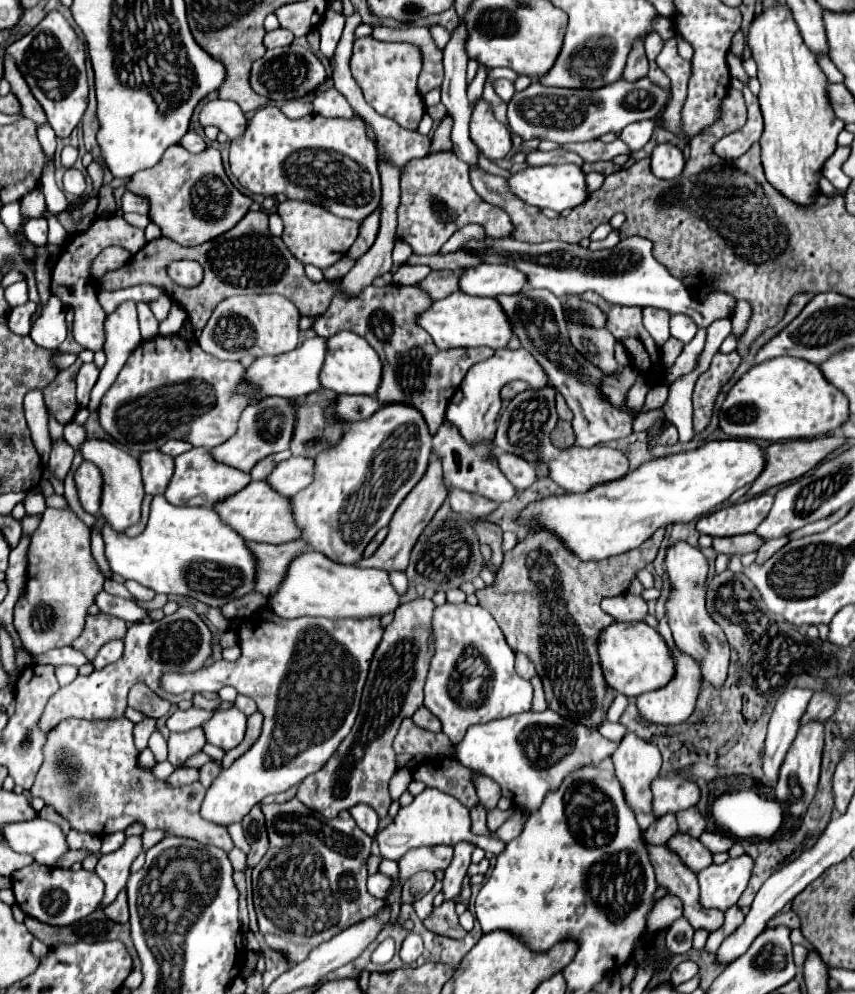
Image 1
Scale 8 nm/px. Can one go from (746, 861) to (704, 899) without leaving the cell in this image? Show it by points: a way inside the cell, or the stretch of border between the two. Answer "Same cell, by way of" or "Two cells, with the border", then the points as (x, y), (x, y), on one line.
Same cell, by way of (725, 884)

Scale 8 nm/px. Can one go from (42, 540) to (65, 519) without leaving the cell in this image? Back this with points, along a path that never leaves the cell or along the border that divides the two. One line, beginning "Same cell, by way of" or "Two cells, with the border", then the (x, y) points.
Same cell, by way of (52, 533)

